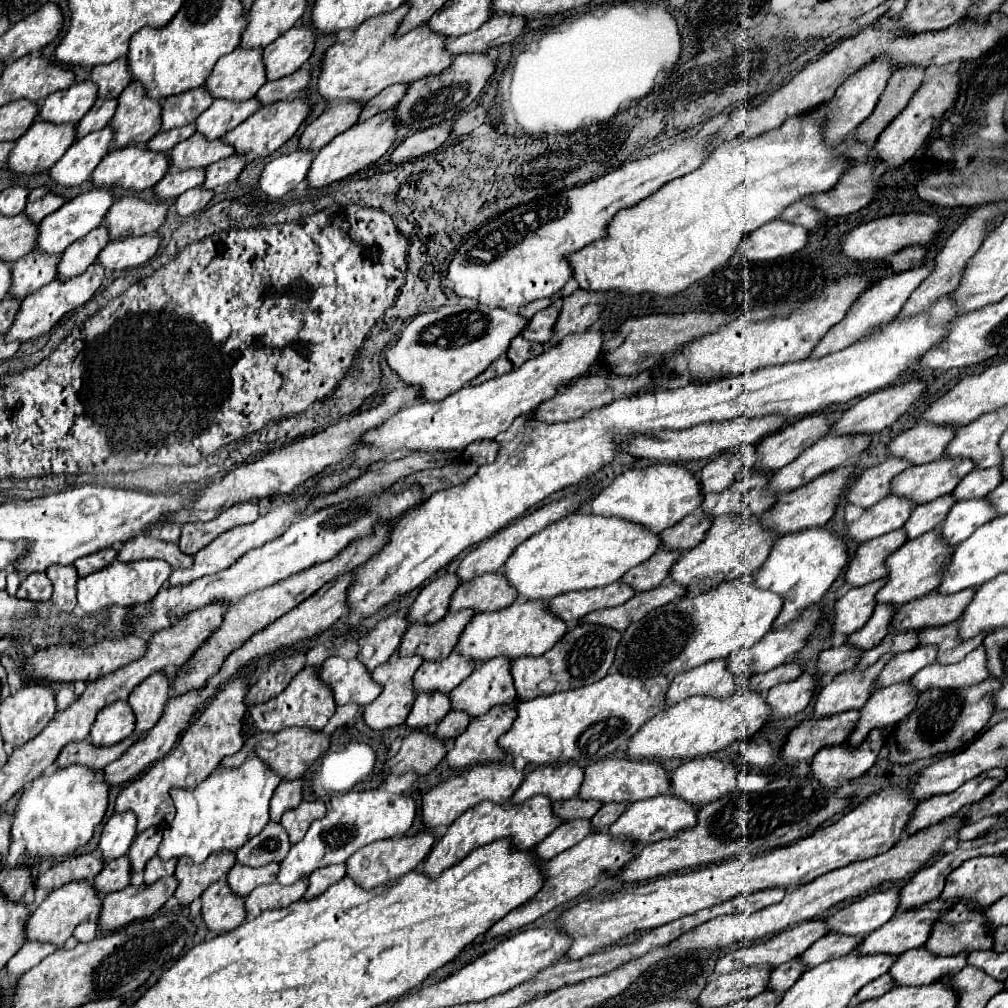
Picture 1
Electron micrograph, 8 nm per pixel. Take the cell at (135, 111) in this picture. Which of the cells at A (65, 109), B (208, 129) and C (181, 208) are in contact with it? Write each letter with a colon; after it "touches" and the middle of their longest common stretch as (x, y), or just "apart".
A: apart
B: apart
C: apart

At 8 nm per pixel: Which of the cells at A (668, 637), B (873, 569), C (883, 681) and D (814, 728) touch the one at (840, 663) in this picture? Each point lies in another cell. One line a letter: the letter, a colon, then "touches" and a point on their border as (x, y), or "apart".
A: apart
B: apart
C: apart
D: apart

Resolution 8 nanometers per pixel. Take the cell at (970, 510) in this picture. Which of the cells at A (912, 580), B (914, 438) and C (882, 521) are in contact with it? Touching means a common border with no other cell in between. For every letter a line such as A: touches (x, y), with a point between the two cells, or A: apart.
A: touches (943, 541)
B: apart
C: apart

